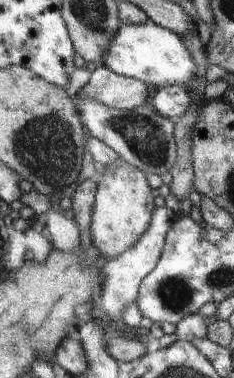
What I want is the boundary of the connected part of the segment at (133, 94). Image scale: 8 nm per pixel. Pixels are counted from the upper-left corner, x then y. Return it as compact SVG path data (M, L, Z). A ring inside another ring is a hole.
M101 65L91 73L86 85L81 86L78 96L91 98L118 111L133 111L142 106L153 93L145 82L111 72Z

